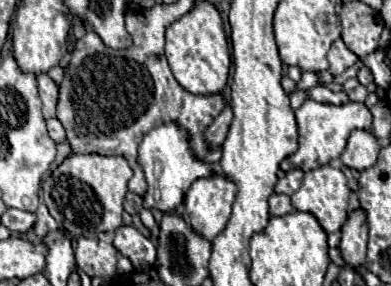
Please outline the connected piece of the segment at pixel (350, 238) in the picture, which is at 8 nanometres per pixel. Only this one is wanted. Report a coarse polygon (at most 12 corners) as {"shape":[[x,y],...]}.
{"shape":[[359,207],[341,227],[341,253],[349,267],[365,263],[367,223]]}

